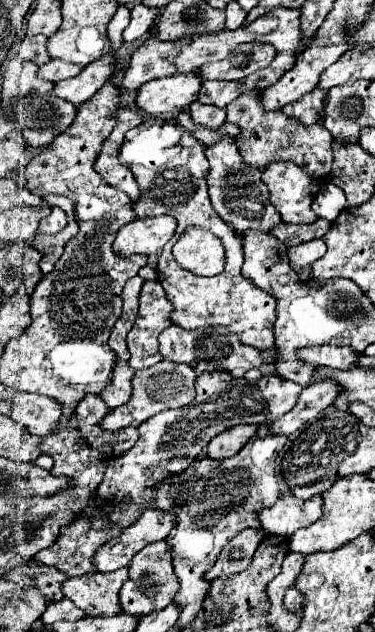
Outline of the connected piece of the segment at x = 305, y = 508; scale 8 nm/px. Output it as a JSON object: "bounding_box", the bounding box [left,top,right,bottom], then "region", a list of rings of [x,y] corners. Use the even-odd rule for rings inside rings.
{"bounding_box":[259,496,323,538],"region":[[[281,496],[271,508],[259,512],[259,520],[269,534],[289,538],[295,530],[311,526],[321,518],[323,496],[313,496],[309,500],[299,500],[295,496]]]}

